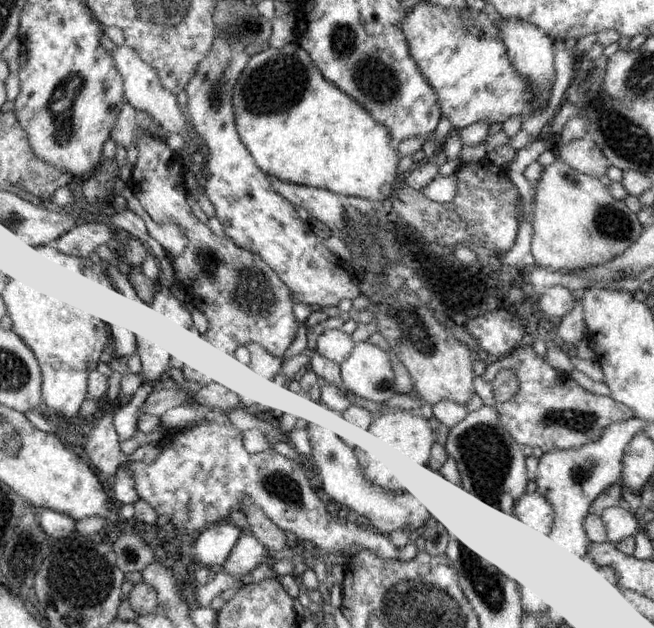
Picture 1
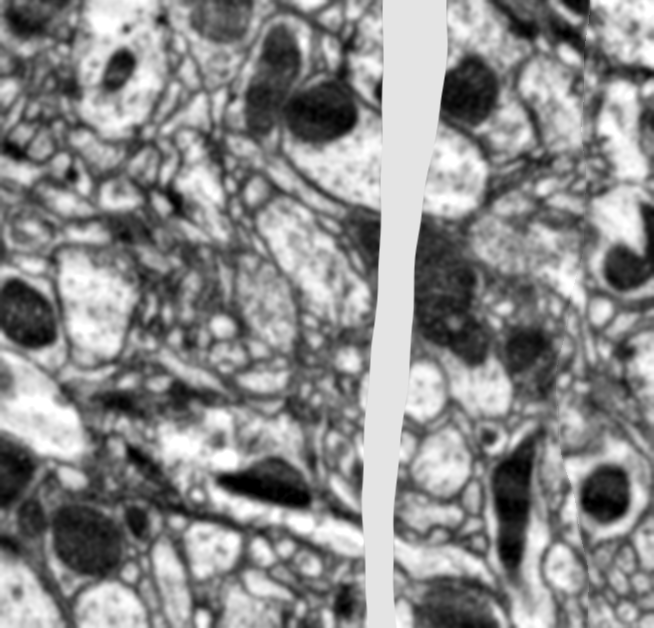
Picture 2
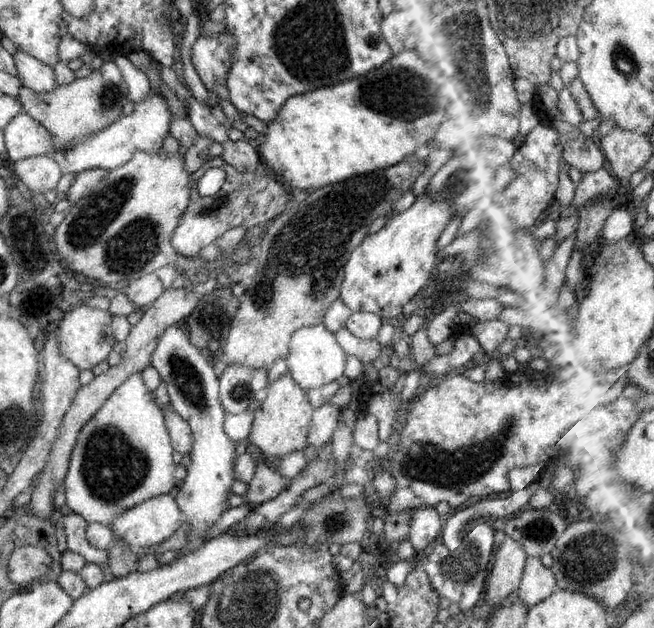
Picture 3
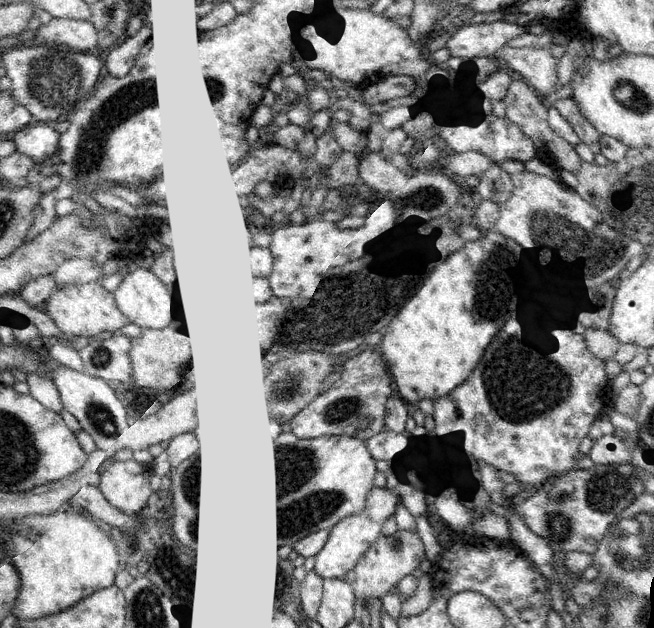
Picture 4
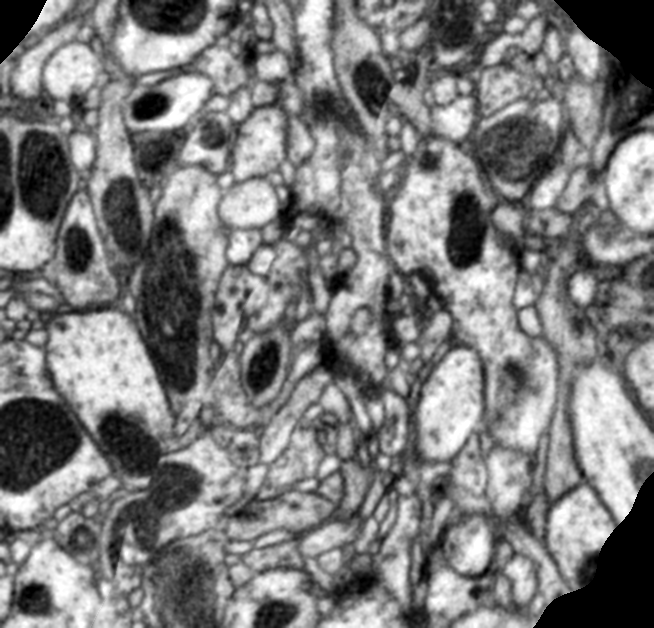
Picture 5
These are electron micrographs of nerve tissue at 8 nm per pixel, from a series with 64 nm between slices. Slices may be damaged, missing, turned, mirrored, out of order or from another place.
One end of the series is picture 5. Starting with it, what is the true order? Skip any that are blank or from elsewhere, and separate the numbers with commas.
5, 4, 3, 2, 1

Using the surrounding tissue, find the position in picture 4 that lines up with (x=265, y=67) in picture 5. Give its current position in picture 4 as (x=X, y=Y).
(x=24, y=336)

